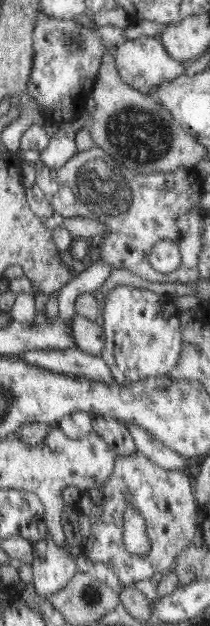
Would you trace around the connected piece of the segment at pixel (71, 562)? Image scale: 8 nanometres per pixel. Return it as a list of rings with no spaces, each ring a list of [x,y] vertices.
[[[47,533],[45,539],[31,542],[34,551],[33,587],[41,598],[64,589],[78,573],[76,558],[61,549]]]

